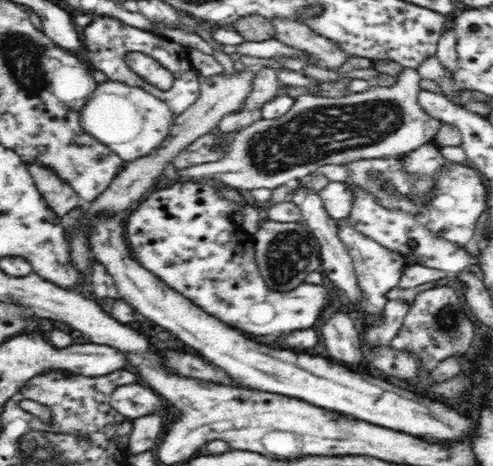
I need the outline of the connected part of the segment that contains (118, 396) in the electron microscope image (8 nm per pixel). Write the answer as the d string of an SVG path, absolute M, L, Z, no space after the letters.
M138 382L118 386L111 394L111 407L125 418L132 420L168 410L170 405L155 391Z

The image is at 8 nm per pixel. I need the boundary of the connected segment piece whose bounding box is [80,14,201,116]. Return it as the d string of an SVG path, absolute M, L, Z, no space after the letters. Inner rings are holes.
M94 14L93 20L88 26L80 30L84 45L84 50L82 50L80 57L87 61L92 69L102 70L109 80L123 82L124 84L144 89L144 91L164 101L174 113L174 116L182 114L193 102L196 102L201 79L190 61L190 50L184 46L176 44L176 42L172 42L159 34L126 25L114 17L98 16L97 14ZM130 52L148 54L148 56L160 62L166 70L170 70L174 75L174 84L170 92L160 90L156 86L148 84L137 74L134 74L126 64L126 61L124 61L124 56Z

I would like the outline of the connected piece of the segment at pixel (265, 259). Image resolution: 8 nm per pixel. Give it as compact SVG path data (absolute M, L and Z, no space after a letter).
M266 220L254 235L254 255L262 278L276 292L294 290L305 282L307 274L320 270L318 241L304 222L274 222Z

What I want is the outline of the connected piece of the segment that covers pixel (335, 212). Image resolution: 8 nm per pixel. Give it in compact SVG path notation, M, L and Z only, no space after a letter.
M330 181L319 194L324 208L333 219L346 219L352 210L354 192L355 188L347 181Z

